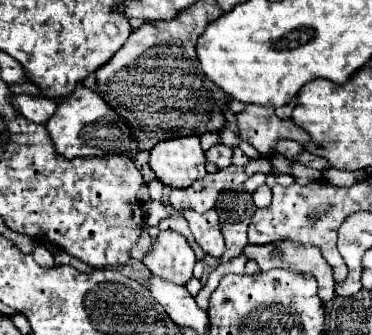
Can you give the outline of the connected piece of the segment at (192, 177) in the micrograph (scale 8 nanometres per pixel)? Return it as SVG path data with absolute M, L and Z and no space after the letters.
M199 135L165 139L151 149L149 159L157 179L171 187L189 187L205 177L205 163L207 159Z

